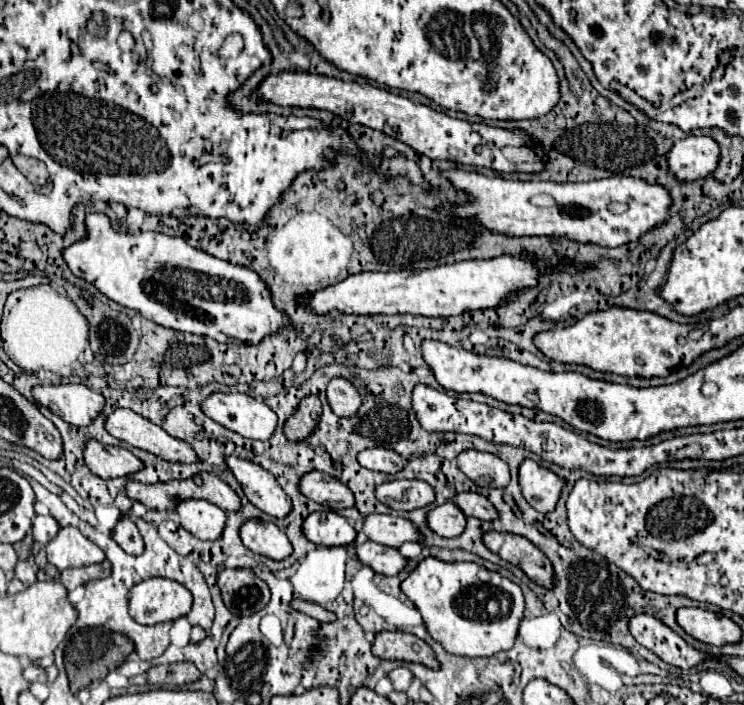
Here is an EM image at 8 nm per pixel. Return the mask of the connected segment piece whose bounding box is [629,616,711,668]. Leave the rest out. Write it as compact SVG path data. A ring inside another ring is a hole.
M633 616L629 622L633 638L645 646L647 650L655 652L663 662L677 666L677 668L695 668L707 658L711 658L709 652L701 652L693 646L687 646L687 642L671 632L663 622L657 622L653 616Z

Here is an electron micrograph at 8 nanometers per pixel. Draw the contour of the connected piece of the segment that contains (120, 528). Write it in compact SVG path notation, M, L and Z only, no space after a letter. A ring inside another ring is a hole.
M125 516L125 518L117 524L117 528L115 528L115 532L113 532L113 540L117 540L117 544L119 544L127 554L133 554L133 556L143 554L143 548L145 548L145 546L143 546L143 538L141 538L137 526L129 520L129 516Z

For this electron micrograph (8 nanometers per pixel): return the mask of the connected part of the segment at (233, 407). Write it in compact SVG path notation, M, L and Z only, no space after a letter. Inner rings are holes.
M215 392L203 402L203 412L221 426L253 440L269 440L277 428L277 414L247 394Z

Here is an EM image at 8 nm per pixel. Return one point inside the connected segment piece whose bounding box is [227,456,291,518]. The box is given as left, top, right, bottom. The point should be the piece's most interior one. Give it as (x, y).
(260, 486)

